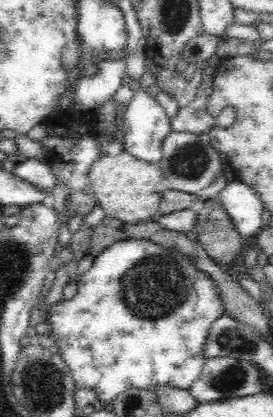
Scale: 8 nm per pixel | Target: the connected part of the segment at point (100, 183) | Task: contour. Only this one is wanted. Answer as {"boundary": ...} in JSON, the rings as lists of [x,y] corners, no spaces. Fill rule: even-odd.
{"boundary":[[[126,151],[116,156],[103,155],[90,167],[89,189],[105,216],[113,216],[130,224],[156,219],[162,194],[168,190],[157,163],[144,162]]]}

